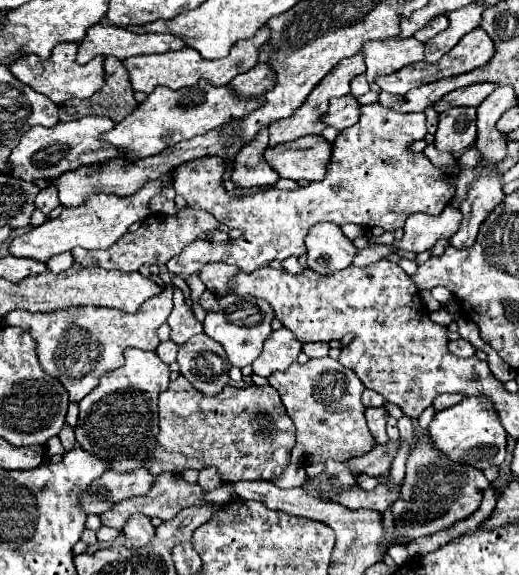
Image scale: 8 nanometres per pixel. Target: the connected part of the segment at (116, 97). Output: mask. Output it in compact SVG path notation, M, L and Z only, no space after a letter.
M105 58L105 84L99 92L85 100L67 100L59 106L59 120L69 122L83 116L111 116L121 122L137 108L133 98L133 88L129 84L129 74L121 60Z

